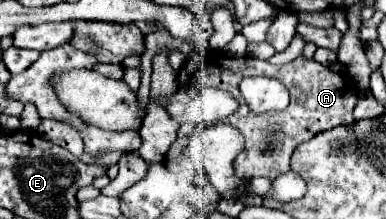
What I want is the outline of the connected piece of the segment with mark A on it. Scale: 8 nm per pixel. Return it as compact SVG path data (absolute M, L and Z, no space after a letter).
M250 56L244 58L222 58L214 64L204 64L204 72L220 72L220 88L234 94L240 104L244 102L238 90L238 84L246 76L272 76L282 78L284 86L290 92L290 104L286 110L274 110L256 114L248 106L240 106L238 112L232 118L226 118L230 126L236 126L240 134L244 136L244 150L240 156L234 158L234 170L240 180L250 180L256 176L264 176L268 180L274 180L276 176L290 170L290 156L296 150L298 144L310 140L314 134L322 132L322 128L334 128L334 126L346 126L354 122L352 110L358 102L360 88L346 72L332 72L330 68L308 60L304 56L296 58L294 62L288 62L284 66L272 66L264 60L256 60Z

